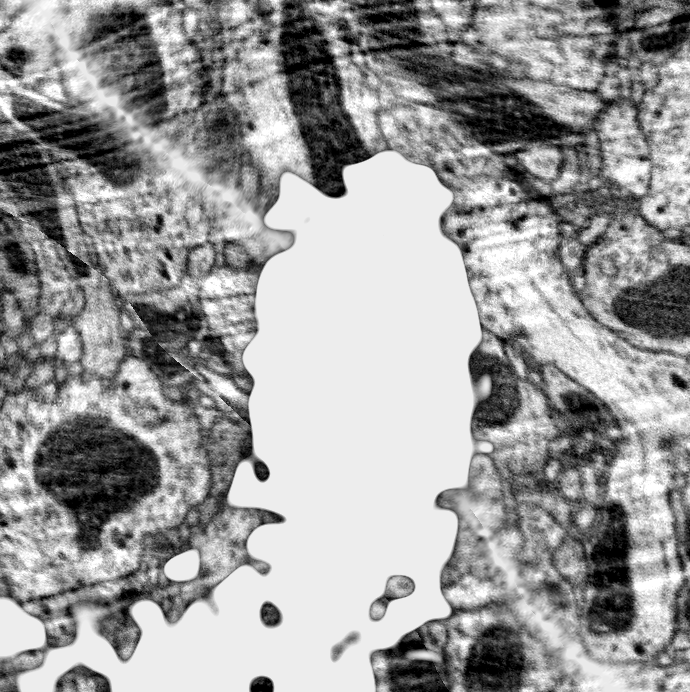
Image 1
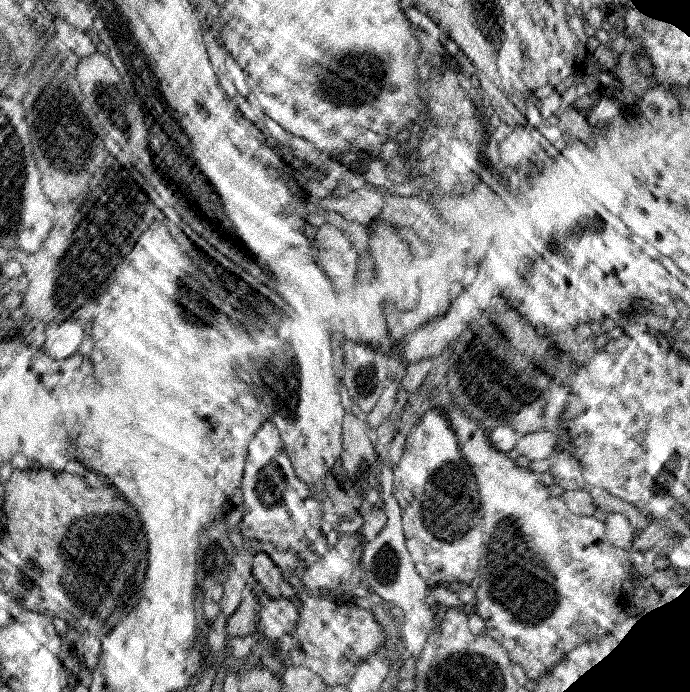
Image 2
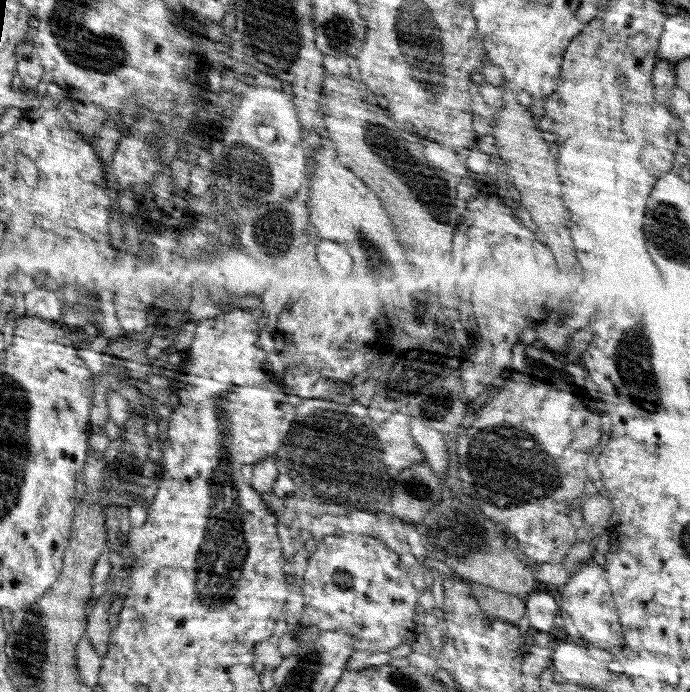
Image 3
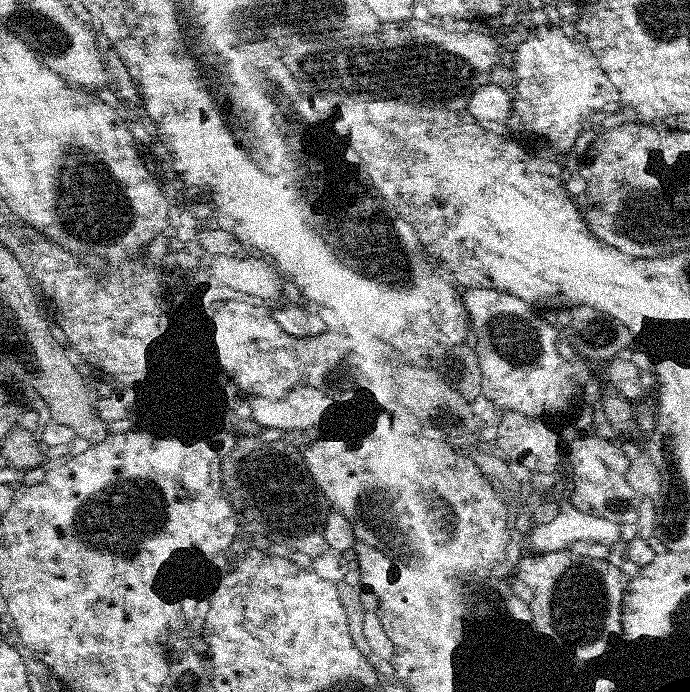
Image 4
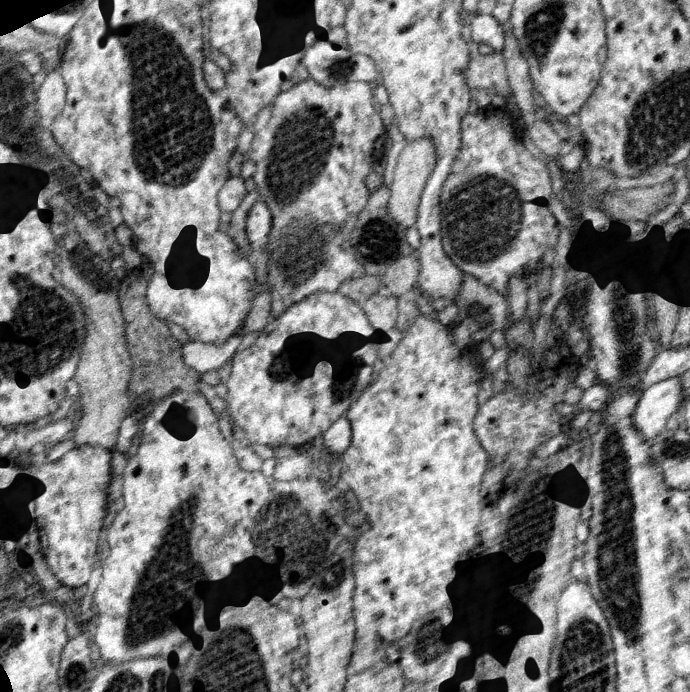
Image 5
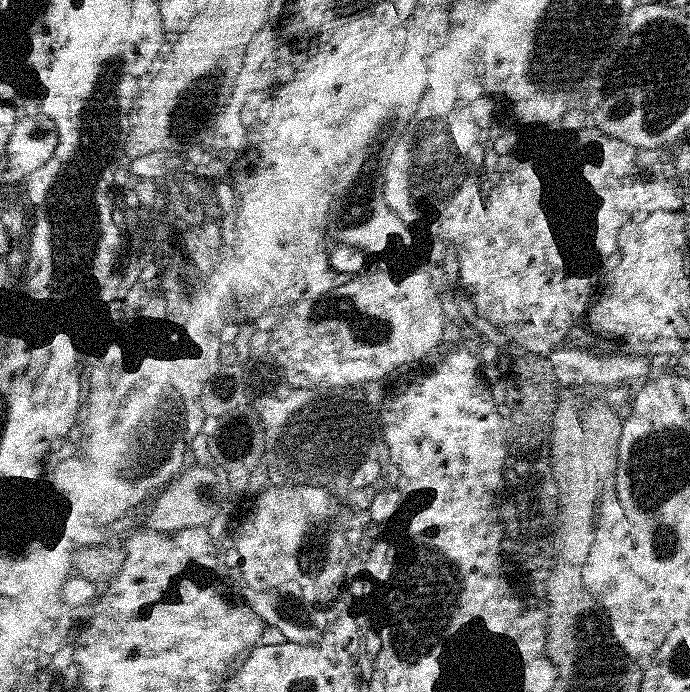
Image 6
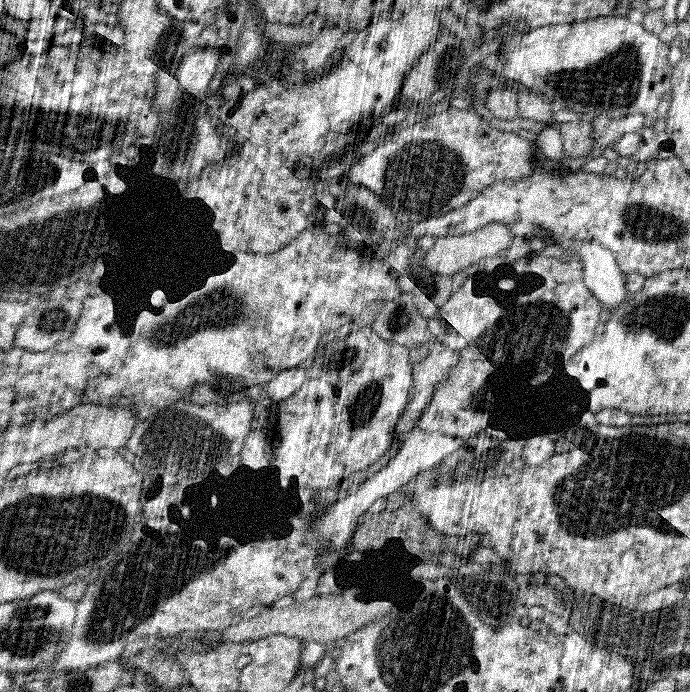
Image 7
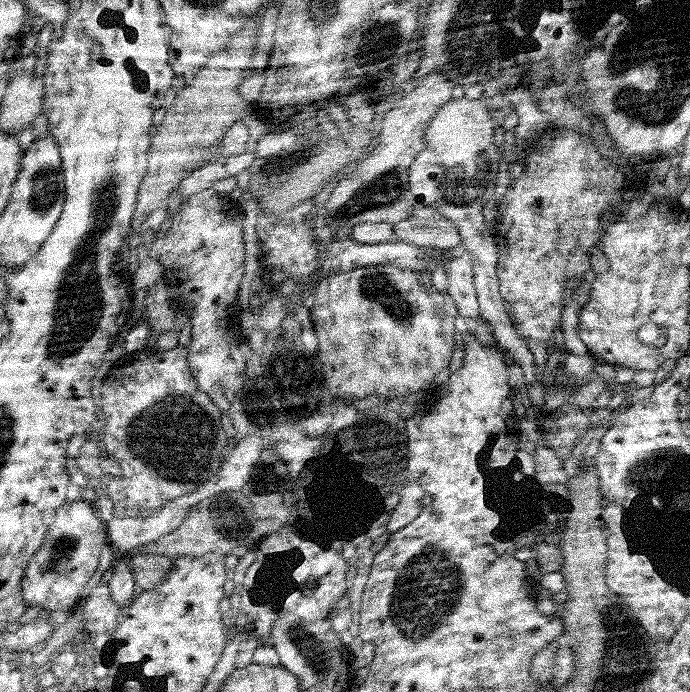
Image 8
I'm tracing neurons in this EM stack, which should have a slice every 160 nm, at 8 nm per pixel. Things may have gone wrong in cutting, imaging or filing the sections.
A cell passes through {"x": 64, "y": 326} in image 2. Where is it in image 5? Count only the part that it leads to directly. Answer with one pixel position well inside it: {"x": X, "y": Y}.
{"x": 659, "y": 400}

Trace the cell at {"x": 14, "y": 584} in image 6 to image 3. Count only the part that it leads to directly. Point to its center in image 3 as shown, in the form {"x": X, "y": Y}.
{"x": 587, "y": 598}

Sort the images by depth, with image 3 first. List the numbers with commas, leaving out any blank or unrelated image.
3, 8, 6, 5, 7, 1, 4, 2

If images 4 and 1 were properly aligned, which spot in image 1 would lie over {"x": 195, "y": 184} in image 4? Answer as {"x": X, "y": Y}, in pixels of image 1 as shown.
{"x": 234, "y": 99}

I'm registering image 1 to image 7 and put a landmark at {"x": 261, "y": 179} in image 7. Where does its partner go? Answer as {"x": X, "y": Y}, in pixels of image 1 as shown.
{"x": 481, "y": 201}

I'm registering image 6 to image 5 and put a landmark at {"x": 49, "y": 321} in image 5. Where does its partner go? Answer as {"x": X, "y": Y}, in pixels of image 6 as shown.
{"x": 638, "y": 476}

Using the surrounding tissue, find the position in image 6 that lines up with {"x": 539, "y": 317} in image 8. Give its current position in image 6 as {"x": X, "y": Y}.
{"x": 541, "y": 315}

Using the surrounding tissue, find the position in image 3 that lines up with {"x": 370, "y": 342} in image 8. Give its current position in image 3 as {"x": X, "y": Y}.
{"x": 338, "y": 347}

